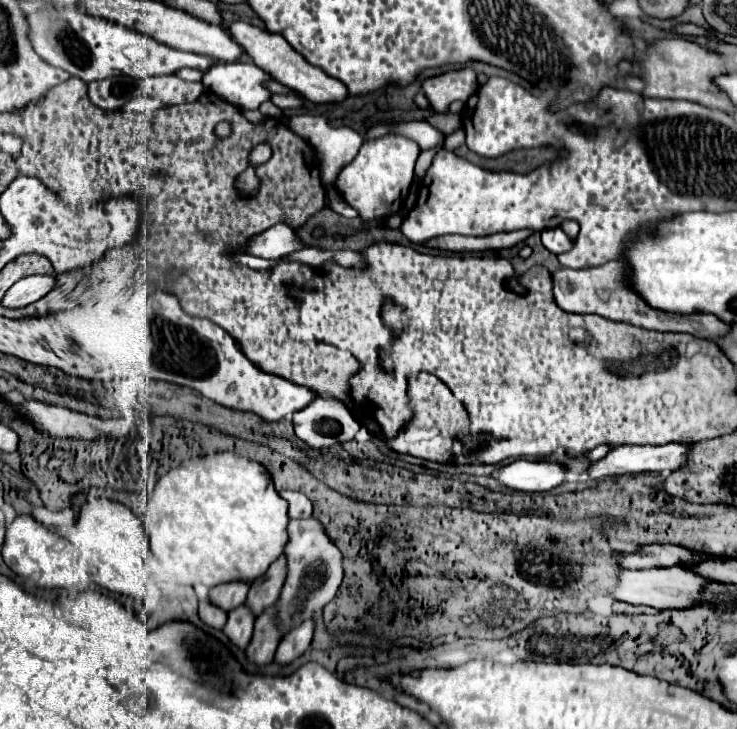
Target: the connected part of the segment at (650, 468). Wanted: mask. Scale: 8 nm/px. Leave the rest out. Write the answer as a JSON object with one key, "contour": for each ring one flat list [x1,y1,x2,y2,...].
{"contour":[[689,444,619,446,613,448,603,460,591,462,587,474,591,474,591,478,609,478,643,472,667,474,689,462,689,448]]}

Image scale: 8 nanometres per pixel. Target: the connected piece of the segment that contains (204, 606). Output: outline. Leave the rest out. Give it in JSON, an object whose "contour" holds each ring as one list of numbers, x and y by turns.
{"contour":[[203,598,203,600,199,602,199,618,201,618,207,626,211,626,211,628,215,628,215,630,223,630,225,620,227,620,227,612,219,610,217,606,211,606,209,600]]}

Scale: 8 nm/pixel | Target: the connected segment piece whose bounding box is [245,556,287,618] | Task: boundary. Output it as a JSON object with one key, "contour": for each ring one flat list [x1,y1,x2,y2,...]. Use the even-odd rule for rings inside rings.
{"contour":[[281,556,279,560,275,560,275,562,271,564,271,568,267,570,265,576,261,576,259,580,255,580,255,582,251,584,245,602,247,602,247,608,253,610,255,618,257,618,263,610,271,608,271,606,277,602,277,598,279,598,279,594,281,594,281,588,283,588,285,572,287,572,287,570,285,570,285,556]]}

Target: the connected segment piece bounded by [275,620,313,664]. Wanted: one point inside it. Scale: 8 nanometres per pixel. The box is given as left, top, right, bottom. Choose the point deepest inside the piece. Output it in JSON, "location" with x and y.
{"location":[297,641]}

